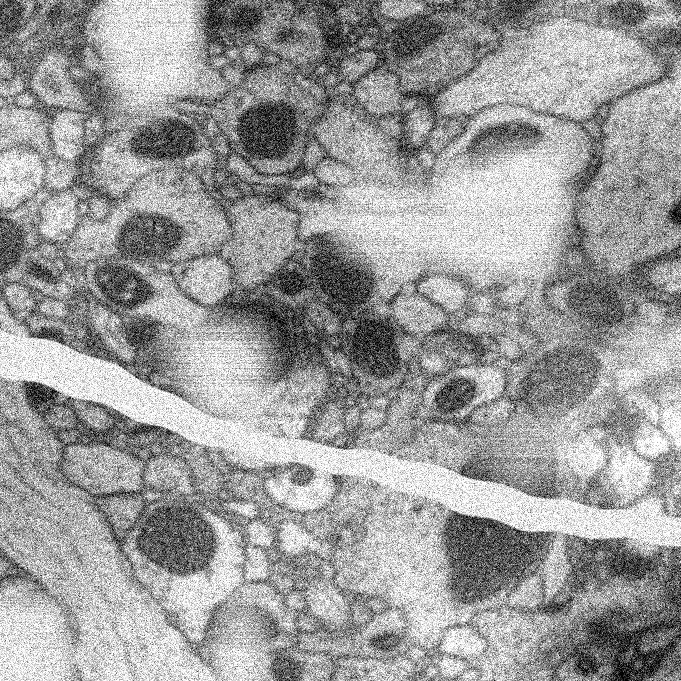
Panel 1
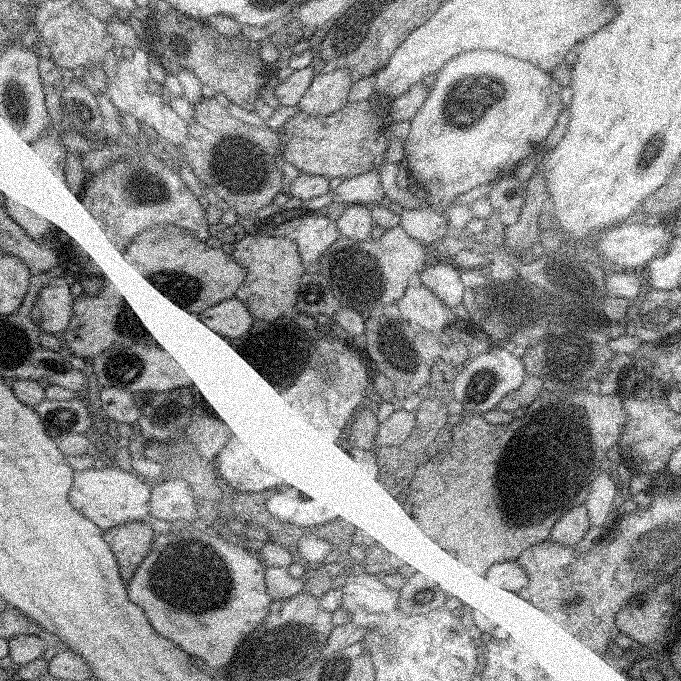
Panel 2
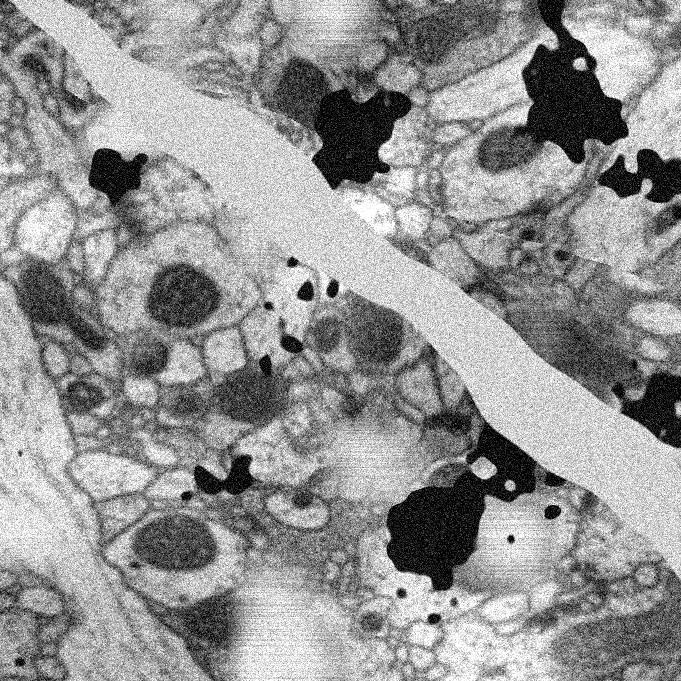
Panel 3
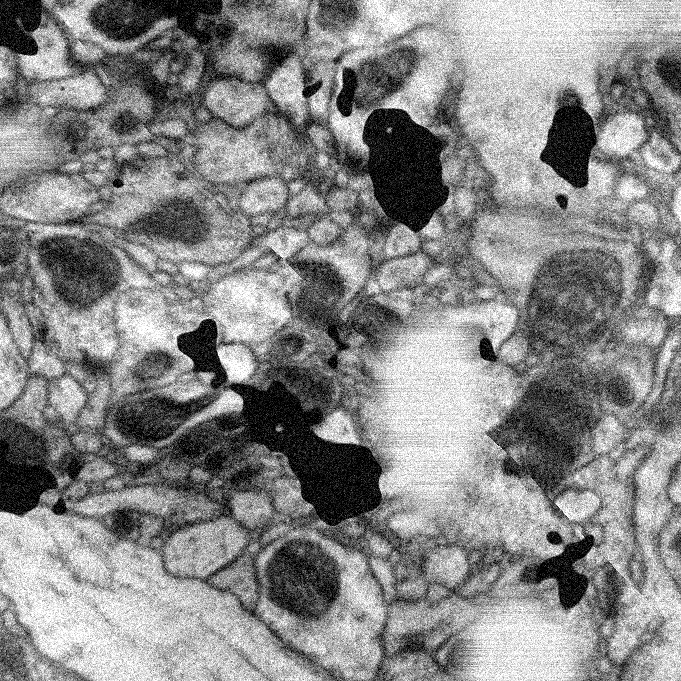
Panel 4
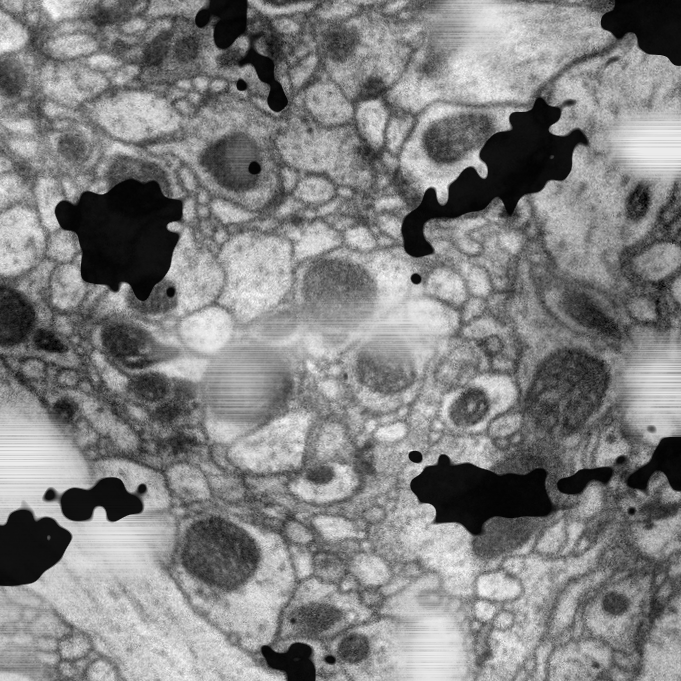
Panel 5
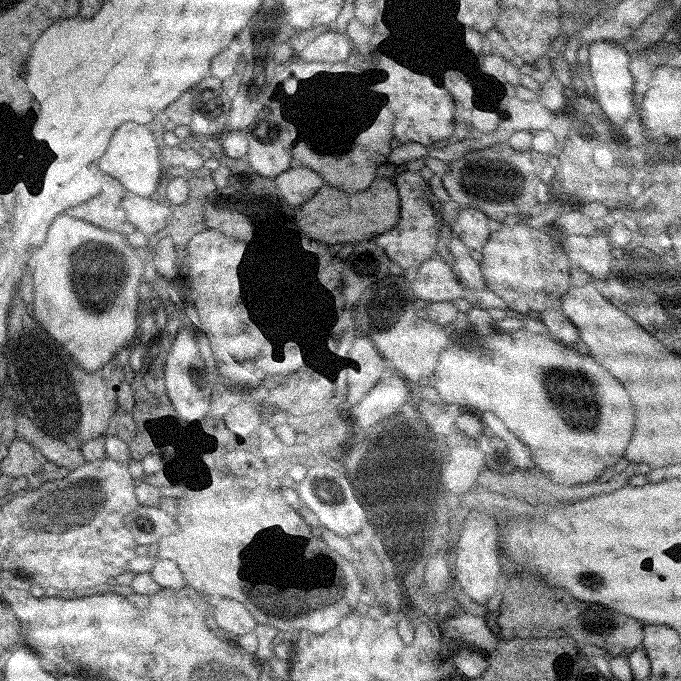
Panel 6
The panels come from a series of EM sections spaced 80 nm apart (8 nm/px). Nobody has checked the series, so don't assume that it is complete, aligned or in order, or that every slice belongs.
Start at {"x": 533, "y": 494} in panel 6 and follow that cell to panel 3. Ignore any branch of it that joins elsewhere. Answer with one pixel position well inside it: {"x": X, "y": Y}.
{"x": 554, "y": 238}

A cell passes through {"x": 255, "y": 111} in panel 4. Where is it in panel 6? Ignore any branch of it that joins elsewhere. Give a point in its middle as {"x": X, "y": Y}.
{"x": 591, "y": 253}

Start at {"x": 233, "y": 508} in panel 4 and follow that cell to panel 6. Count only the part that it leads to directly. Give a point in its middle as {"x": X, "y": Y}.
{"x": 151, "y": 218}

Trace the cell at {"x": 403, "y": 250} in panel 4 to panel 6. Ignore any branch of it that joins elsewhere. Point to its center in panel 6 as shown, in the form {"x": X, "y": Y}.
{"x": 384, "y": 398}

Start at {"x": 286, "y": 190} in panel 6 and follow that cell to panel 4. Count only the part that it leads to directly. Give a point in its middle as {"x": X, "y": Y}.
{"x": 231, "y": 365}

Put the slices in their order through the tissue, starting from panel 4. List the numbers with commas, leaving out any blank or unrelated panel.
4, 5, 1, 2, 3, 6

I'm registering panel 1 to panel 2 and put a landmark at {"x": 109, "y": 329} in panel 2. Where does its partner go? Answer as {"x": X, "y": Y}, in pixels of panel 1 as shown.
{"x": 106, "y": 245}

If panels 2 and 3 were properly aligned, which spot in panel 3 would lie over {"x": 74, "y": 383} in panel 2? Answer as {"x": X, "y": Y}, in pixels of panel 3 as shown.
{"x": 100, "y": 359}

